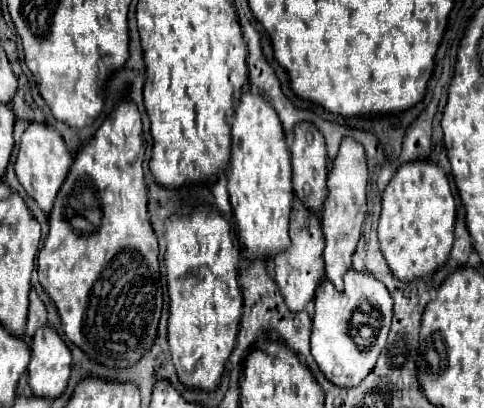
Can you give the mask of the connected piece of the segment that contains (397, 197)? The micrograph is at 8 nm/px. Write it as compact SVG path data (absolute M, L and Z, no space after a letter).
M428 160L402 164L382 194L378 222L380 250L390 272L402 282L412 282L444 266L454 244L454 218L454 196L444 170Z

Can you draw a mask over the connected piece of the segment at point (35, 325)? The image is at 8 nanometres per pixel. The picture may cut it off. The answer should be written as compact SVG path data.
M32 290L30 292L30 312L28 312L28 324L26 324L26 342L32 340L34 332L46 326L46 308L42 304L42 300L38 298L38 294Z

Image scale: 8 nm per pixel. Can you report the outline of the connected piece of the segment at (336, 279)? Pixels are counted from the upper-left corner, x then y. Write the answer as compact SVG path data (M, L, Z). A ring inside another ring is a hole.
M344 138L340 152L334 160L334 168L330 170L330 198L326 198L326 208L322 210L322 234L324 234L324 262L326 262L326 278L340 292L342 276L352 264L352 254L360 240L360 228L366 216L366 184L368 184L368 166L364 148L352 138Z

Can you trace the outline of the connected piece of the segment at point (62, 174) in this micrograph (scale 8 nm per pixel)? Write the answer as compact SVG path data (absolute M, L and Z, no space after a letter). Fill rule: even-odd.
M32 122L26 128L26 132L22 134L22 142L20 142L20 148L18 148L14 168L16 168L16 176L22 184L22 188L26 190L26 194L32 200L36 200L38 208L44 214L50 214L52 204L56 200L56 194L58 194L62 182L66 180L66 176L70 172L70 166L72 166L72 154L68 152L62 136L48 124Z

